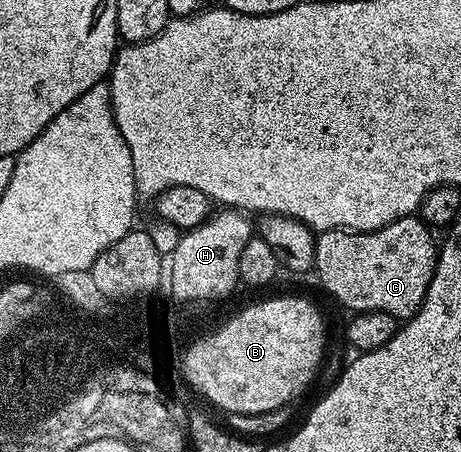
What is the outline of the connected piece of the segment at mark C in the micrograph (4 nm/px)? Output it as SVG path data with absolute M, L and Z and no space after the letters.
M419 215L403 216L373 232L349 232L343 228L335 228L316 236L316 262L314 273L320 284L340 304L357 312L385 312L403 322L422 306L426 298L426 290L434 278L437 241L432 241L433 229L425 224Z

